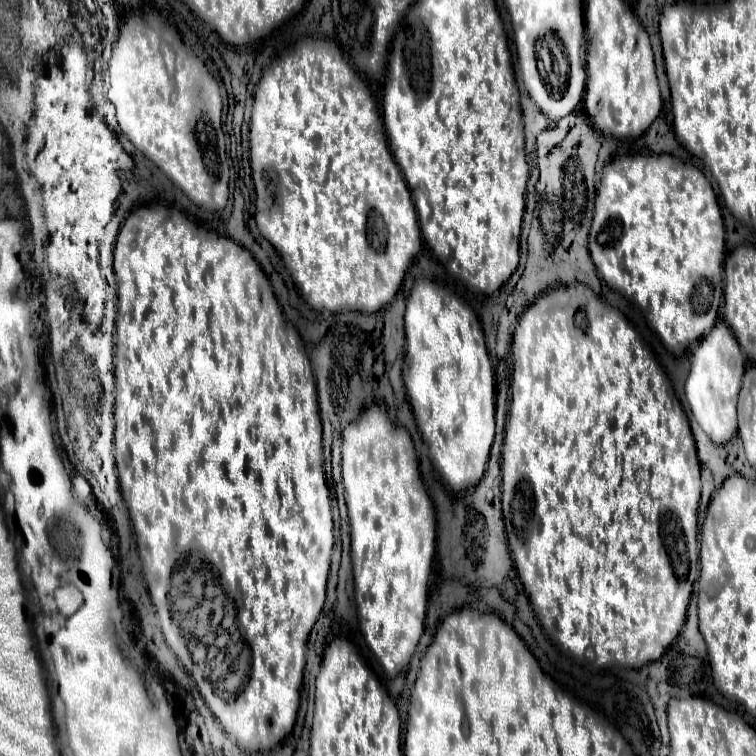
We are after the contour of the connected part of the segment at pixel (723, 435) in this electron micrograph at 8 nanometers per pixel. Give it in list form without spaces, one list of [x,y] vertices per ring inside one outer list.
[[[719,321],[693,351],[691,371],[685,381],[685,397],[695,421],[715,445],[725,445],[737,433],[737,395],[745,367],[747,359],[743,359],[731,329],[723,321]]]

